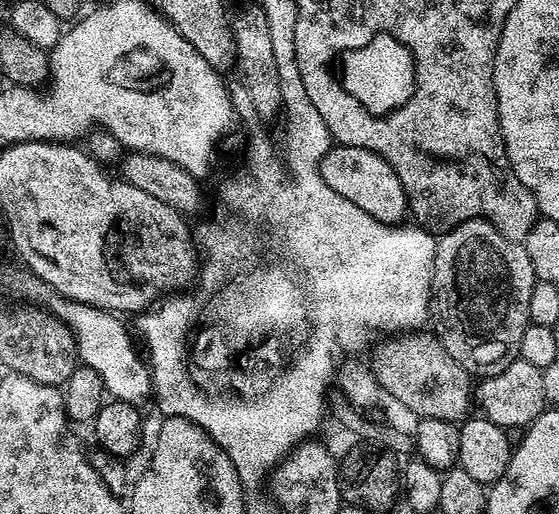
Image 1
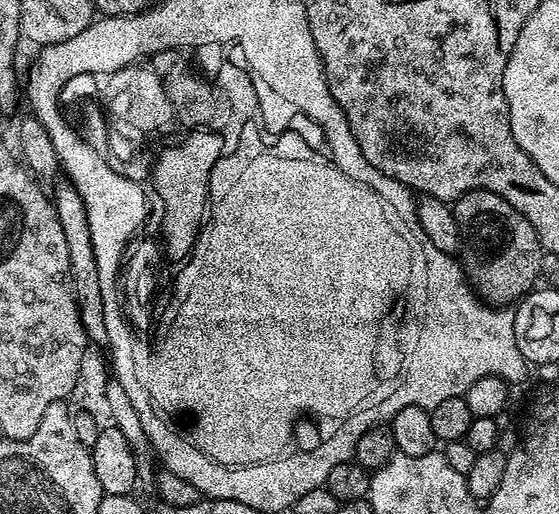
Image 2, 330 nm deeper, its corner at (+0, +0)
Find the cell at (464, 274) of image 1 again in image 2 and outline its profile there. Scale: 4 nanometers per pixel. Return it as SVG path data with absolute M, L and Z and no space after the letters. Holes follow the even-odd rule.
M474 190L457 198L451 210L460 231L458 259L481 300L493 306L508 306L537 287L541 279L540 239L534 234L534 226L510 202L490 190Z

